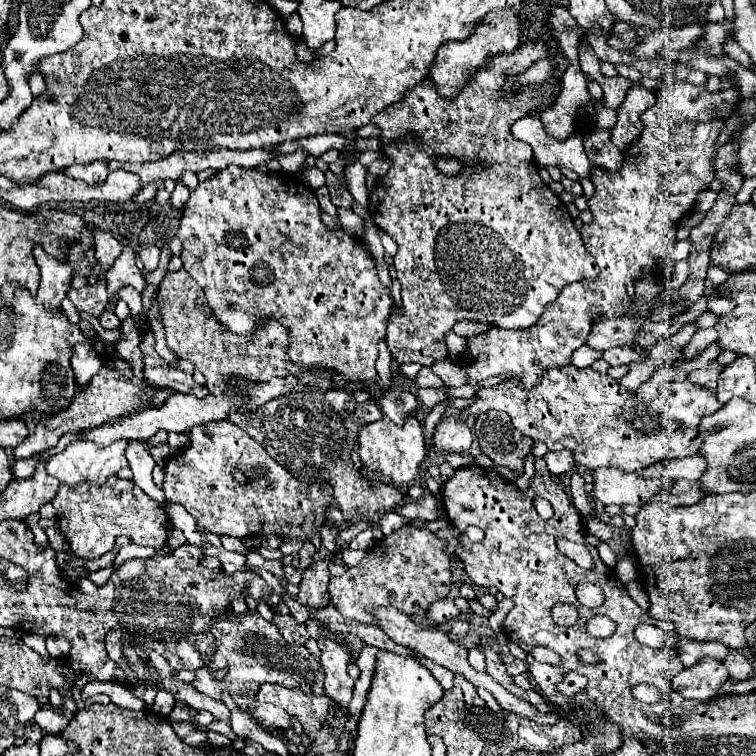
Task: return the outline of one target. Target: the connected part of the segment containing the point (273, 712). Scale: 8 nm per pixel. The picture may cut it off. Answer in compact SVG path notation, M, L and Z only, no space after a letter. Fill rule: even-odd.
M225 610L219 616L219 622L215 622L215 630L211 630L211 634L217 640L217 650L215 650L211 662L207 666L203 666L203 670L197 670L197 678L195 678L193 686L201 694L215 698L215 700L221 700L221 692L227 690L233 696L233 700L237 702L239 710L247 712L255 720L261 718L265 722L265 726L275 726L275 728L283 730L291 742L301 744L301 738L297 738L295 730L289 724L289 714L283 708L277 708L271 704L255 706L255 690L259 690L259 686L265 682L277 682L283 686L301 686L303 682L311 682L317 668L321 666L321 662L315 660L305 646L285 642L281 632L277 630L277 626L269 624L259 614L247 612L245 616L237 618L231 614L231 610ZM223 668L227 670L227 678L223 682L217 682L213 678L213 672L223 670Z

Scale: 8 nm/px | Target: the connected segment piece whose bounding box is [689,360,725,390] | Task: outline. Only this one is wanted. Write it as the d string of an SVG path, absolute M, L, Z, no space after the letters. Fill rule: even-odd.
M713 360L707 366L703 366L699 370L693 370L689 374L689 380L691 382L703 382L703 386L707 386L707 390L717 390L717 378L723 370L725 370L725 366L717 364L717 360Z

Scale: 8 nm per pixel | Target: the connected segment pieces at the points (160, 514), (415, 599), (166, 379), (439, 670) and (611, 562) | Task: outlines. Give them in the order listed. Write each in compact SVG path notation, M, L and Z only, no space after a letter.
M113 476L102 486L85 482L77 486L61 483L57 498L51 502L55 506L56 520L73 553L84 560L103 556L113 548L117 536L131 538L133 544L161 548L167 542L169 518L161 504L151 500L133 480L123 480Z
M407 522L395 530L391 538L379 540L357 566L347 568L339 578L331 578L329 594L345 618L355 618L359 622L375 622L365 610L371 606L393 606L407 616L413 616L427 610L435 600L447 597L451 590L450 556L443 548L445 540L437 538L437 534L425 526L419 528Z
M143 368L143 384L151 386L169 386L177 392L189 392L195 396L205 396L207 388L197 384L191 374L185 374L177 368Z
M421 658L421 662L431 670L431 674L437 678L437 682L439 682L445 690L451 690L451 688L453 688L453 678L455 678L455 674L453 674L451 670L447 670L447 668L439 666L439 664L433 664L433 662L427 660L427 658Z
M601 542L599 544L599 556L601 556L601 560L609 566L609 568L615 568L615 564L617 564L617 558L615 558L615 552L605 544L605 542Z

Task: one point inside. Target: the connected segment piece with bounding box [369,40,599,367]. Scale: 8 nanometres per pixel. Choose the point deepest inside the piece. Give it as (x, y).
(502, 246)

